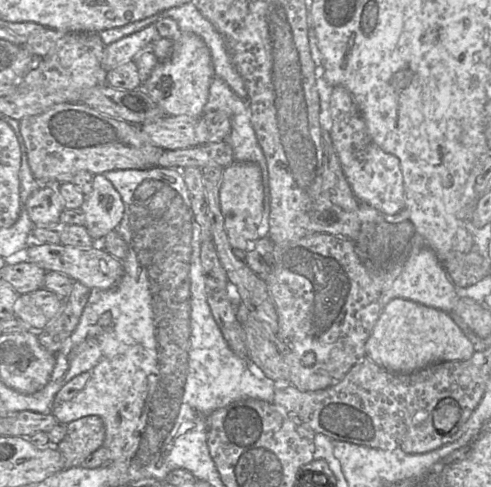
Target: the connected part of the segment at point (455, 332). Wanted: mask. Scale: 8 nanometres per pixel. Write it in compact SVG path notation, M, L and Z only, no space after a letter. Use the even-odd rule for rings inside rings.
M403 298L390 300L382 309L365 343L365 357L393 373L411 373L429 365L467 360L474 354L472 341L442 310Z

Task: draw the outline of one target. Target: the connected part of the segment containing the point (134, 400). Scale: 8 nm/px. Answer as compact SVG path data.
M126 357L101 360L91 371L85 387L72 399L53 408L57 421L68 424L79 418L96 415L105 425L103 446L109 451L110 461L117 460L127 449L136 430L145 404L148 379L144 370Z

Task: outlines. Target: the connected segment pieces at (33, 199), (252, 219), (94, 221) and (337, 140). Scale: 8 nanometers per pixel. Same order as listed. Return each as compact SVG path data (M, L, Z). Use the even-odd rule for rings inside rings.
M41 185L29 196L25 207L34 226L60 222L65 209L55 185Z
M234 162L223 169L219 194L220 208L229 243L233 249L247 251L259 238L264 237L261 225L264 186L259 165L254 162Z
M104 174L93 176L92 192L85 196L80 208L85 217L84 226L96 243L119 226L124 203L119 192Z
M344 86L332 88L330 111L331 139L355 196L383 214L399 213L405 206L404 178L399 158L384 151L373 141L353 96Z

